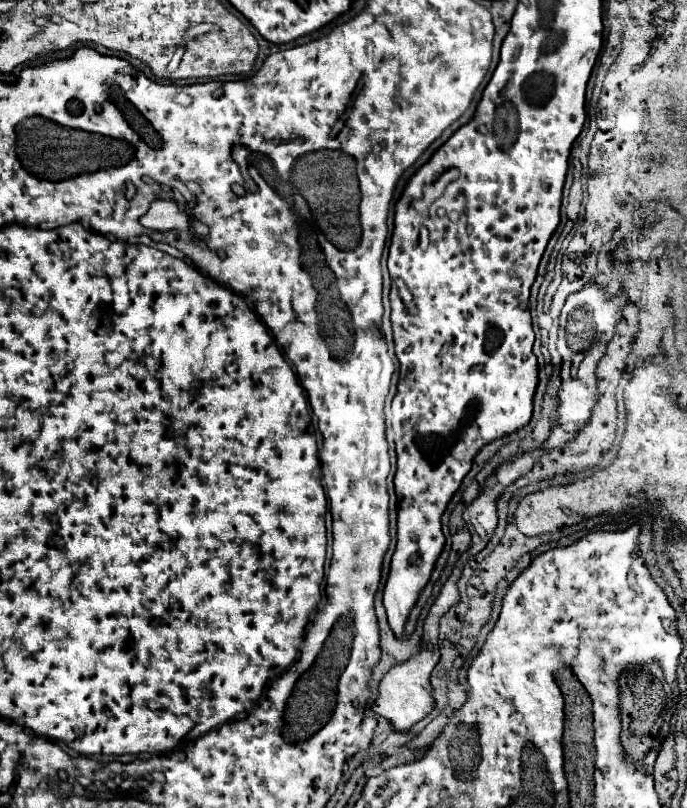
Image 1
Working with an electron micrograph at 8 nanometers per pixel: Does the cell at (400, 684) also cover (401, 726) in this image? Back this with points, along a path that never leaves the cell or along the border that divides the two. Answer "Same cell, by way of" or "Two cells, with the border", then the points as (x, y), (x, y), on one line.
Same cell, by way of (397, 705)

